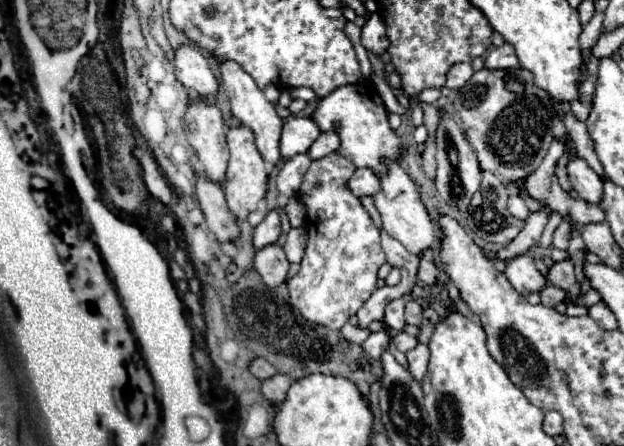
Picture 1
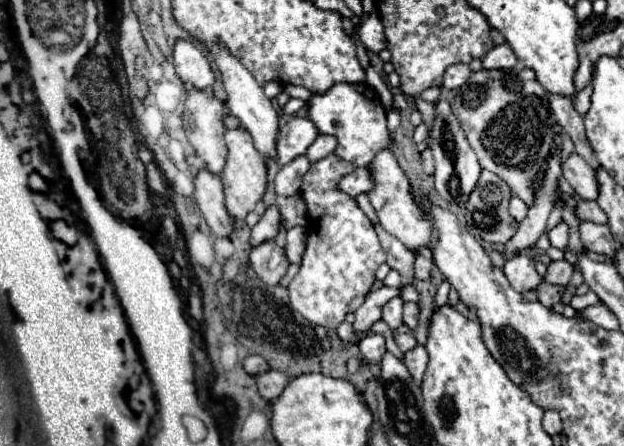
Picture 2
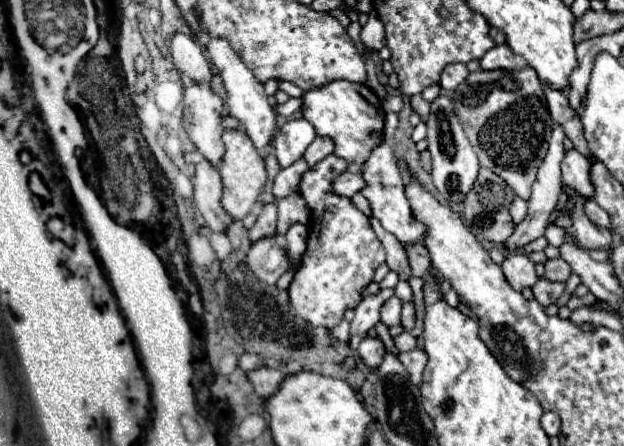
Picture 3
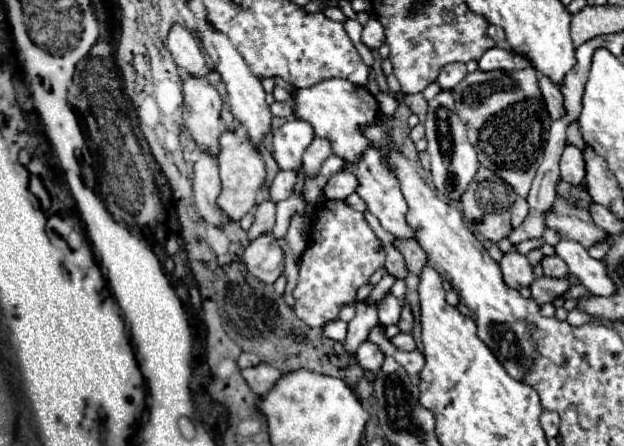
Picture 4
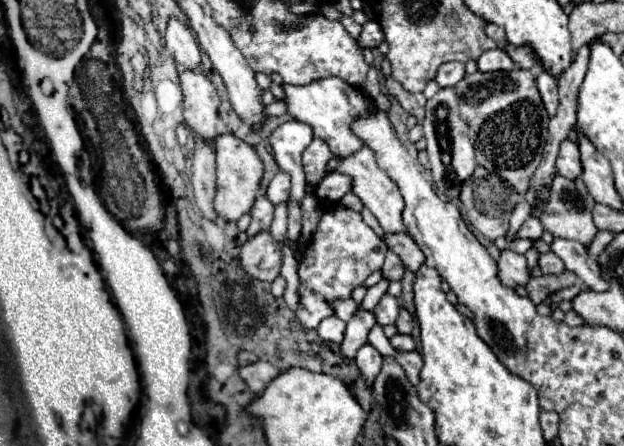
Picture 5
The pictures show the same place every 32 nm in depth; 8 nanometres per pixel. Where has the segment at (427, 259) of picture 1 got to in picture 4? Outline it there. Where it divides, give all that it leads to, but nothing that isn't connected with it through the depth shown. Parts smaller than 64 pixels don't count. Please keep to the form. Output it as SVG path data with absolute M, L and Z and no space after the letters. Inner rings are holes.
M394 238L394 246L402 252L408 270L418 276L420 268L426 266L426 256L424 256L424 250L420 248L420 244L416 244L416 240L412 240L412 238Z

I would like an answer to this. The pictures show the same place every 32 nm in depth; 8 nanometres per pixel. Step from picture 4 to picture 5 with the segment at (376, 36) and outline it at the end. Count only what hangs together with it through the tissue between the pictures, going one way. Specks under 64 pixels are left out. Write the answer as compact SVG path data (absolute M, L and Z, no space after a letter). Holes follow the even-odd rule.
M370 20L362 26L362 32L360 32L360 38L358 38L358 44L362 48L376 48L380 42L384 40L384 32L380 28L380 24L376 20Z

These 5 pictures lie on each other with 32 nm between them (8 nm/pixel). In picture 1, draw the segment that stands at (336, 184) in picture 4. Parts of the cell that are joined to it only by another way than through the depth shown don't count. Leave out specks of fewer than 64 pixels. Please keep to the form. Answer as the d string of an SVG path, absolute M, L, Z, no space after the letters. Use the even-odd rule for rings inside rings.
M358 168L344 186L354 196L372 196L372 192L376 192L376 172L372 172L370 168Z

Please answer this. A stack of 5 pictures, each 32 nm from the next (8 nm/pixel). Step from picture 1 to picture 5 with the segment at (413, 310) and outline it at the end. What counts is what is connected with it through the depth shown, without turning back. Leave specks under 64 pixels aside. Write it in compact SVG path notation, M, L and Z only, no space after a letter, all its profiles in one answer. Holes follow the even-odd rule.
M400 310L400 316L396 320L396 328L398 328L398 334L410 334L412 332L412 316L408 310Z

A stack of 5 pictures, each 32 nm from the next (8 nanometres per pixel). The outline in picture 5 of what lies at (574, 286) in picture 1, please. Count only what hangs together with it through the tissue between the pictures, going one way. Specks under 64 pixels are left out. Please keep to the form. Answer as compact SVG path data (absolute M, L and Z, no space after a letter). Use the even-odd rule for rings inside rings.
M544 252L544 254L540 254L540 258L538 258L538 266L540 266L542 274L552 274L552 272L558 274L558 272L564 270L562 260L560 260L556 254L552 254L552 252Z

